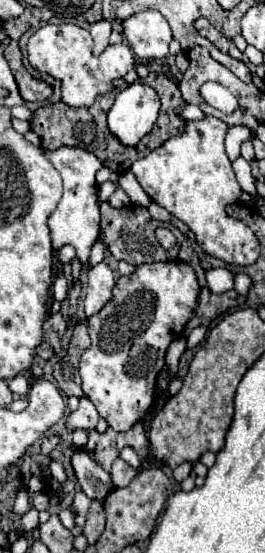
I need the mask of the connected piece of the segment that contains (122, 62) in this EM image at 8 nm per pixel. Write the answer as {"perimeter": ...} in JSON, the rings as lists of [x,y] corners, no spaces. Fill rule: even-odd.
{"perimeter":[[[59,23],[45,25],[29,37],[29,63],[41,73],[49,73],[51,77],[63,83],[63,103],[67,103],[69,107],[89,107],[99,95],[109,93],[113,89],[113,79],[125,77],[127,71],[135,67],[135,55],[127,43],[119,43],[109,45],[99,57],[95,57],[91,53],[87,29],[75,23]]]}

